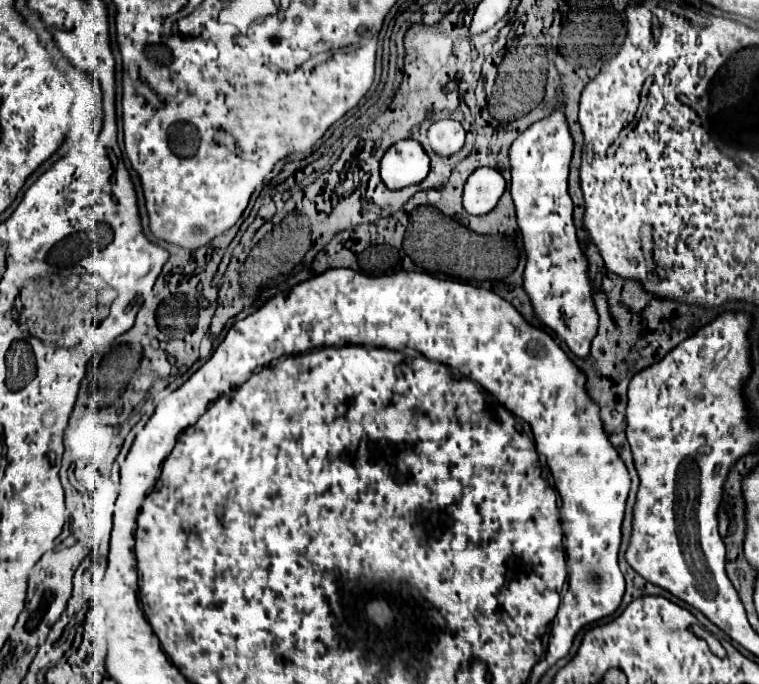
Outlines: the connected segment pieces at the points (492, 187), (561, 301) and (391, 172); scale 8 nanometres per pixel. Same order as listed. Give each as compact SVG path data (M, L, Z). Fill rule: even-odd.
M478 167L464 187L464 209L470 215L492 211L504 193L504 177L492 167Z
M562 107L550 117L532 123L510 147L512 199L528 255L524 289L530 295L538 319L550 327L578 355L590 353L590 341L598 333L598 313L592 299L588 259L578 243L572 221L572 199L568 195L568 169L572 159L572 137Z
M414 139L392 145L380 161L380 177L388 189L402 189L420 183L430 171L430 159L424 147Z

